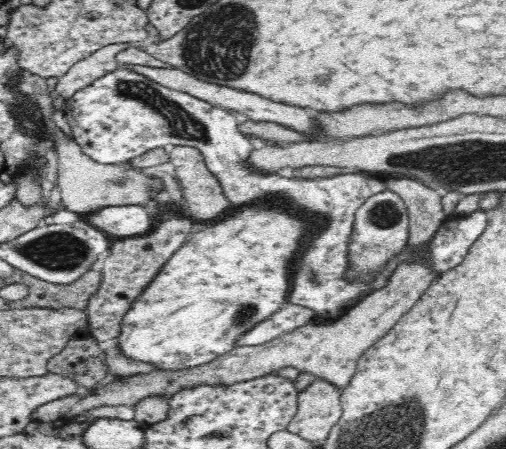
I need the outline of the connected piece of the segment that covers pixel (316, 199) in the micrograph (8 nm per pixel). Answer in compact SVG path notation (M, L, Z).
M120 65L114 72L75 92L66 100L64 111L73 139L84 154L99 164L126 163L153 148L193 146L200 150L210 173L219 180L224 197L234 207L278 201L276 205L317 222L316 234L306 238L304 250L294 262L300 266L294 266L292 270L288 296L290 304L314 311L314 324L335 322L370 294L384 290L391 274L400 265L422 263L432 269L434 276L451 271L466 258L470 247L488 226L490 212L481 208L462 216L448 216L428 242L420 246L406 244L382 268L374 270L368 280L349 280L346 274L349 269L348 245L354 230L355 212L370 196L387 189L383 179L359 171L346 171L346 174L334 178L298 179L254 169L250 165L253 144L239 131L240 120L233 112L186 92L166 88L150 77L130 70L127 65Z

